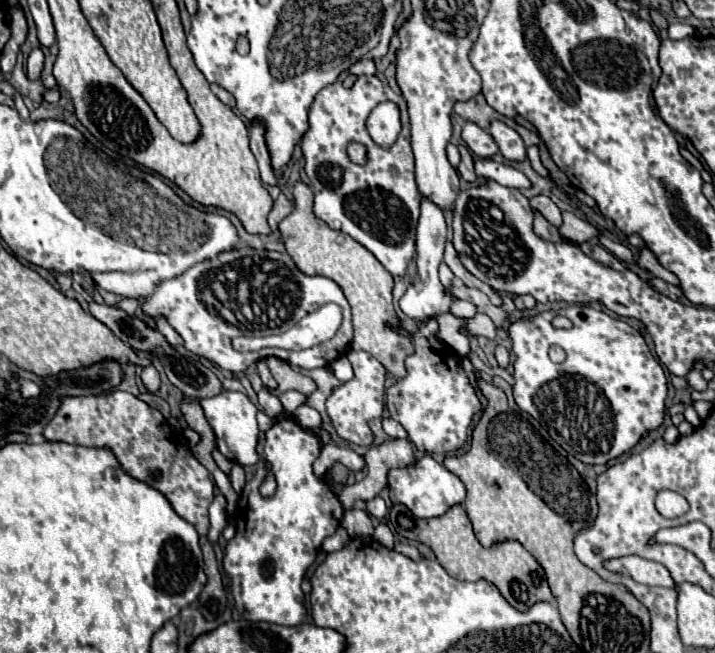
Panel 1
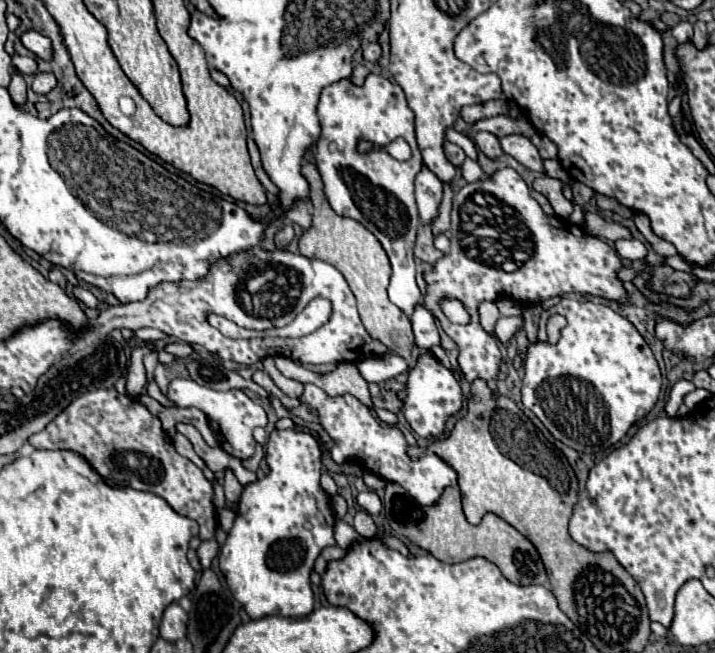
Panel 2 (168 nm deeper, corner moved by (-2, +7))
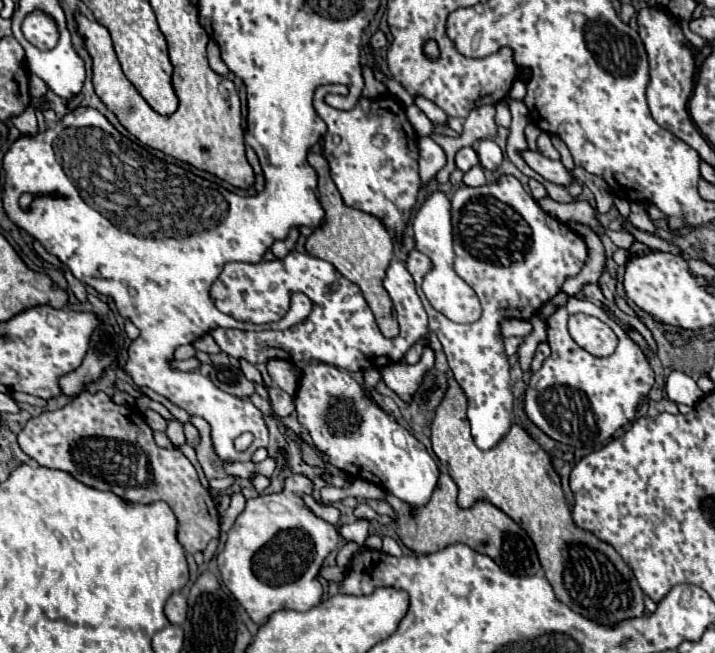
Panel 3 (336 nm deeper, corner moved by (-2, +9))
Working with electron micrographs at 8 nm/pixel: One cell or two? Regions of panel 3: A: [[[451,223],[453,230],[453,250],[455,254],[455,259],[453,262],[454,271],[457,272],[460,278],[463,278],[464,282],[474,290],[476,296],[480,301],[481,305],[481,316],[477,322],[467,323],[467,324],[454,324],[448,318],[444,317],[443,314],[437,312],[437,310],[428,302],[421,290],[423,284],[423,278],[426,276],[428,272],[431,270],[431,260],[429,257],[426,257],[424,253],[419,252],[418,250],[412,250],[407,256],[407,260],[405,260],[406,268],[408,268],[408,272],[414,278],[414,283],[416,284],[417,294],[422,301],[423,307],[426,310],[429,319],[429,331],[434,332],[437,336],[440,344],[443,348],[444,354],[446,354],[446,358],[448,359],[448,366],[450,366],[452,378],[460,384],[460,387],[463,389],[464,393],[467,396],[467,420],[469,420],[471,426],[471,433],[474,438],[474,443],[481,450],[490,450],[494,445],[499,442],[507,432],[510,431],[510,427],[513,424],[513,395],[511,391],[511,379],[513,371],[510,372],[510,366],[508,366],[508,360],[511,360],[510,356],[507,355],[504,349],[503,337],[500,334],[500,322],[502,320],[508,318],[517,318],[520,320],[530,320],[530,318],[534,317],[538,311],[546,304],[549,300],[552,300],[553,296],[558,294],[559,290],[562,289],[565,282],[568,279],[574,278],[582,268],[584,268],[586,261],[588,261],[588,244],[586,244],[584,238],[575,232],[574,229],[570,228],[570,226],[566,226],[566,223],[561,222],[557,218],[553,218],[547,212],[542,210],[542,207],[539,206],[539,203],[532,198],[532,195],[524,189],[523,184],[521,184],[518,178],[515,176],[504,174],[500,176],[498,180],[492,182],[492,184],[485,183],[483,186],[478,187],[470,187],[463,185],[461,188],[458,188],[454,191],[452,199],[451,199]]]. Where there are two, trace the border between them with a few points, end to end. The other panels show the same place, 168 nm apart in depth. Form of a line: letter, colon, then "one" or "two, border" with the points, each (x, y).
A: one

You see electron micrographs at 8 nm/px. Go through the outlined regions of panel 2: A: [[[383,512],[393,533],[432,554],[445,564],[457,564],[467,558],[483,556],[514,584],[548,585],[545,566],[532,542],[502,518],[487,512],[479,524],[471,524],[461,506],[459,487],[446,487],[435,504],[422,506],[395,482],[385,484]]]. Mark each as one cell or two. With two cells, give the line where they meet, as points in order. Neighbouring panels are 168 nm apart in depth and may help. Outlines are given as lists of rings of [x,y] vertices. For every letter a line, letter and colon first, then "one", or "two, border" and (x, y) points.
A: one

